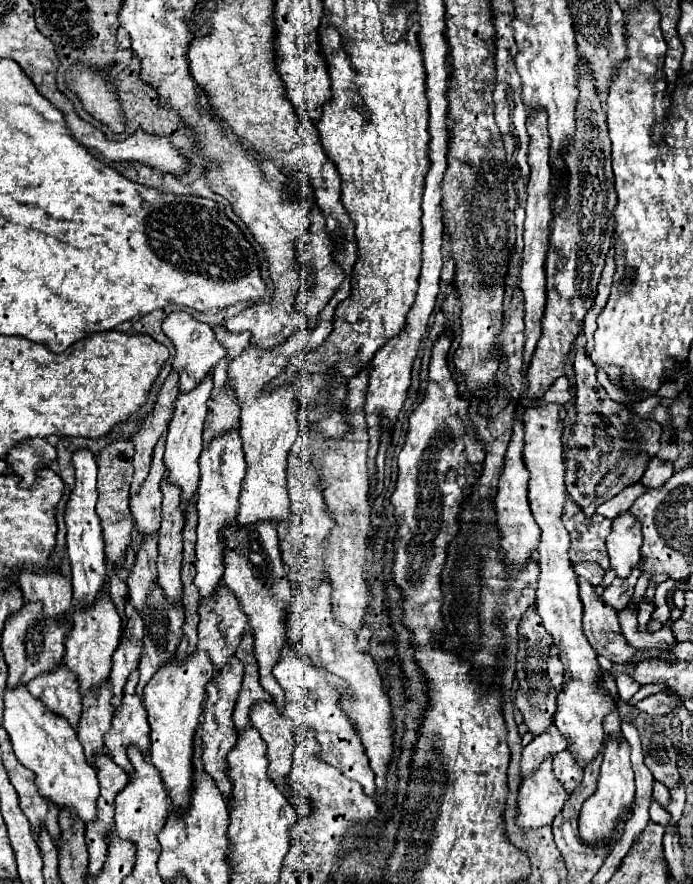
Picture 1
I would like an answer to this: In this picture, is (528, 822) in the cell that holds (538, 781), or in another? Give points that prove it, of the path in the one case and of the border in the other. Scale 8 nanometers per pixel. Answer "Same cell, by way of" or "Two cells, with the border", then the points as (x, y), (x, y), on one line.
Same cell, by way of (537, 796)

